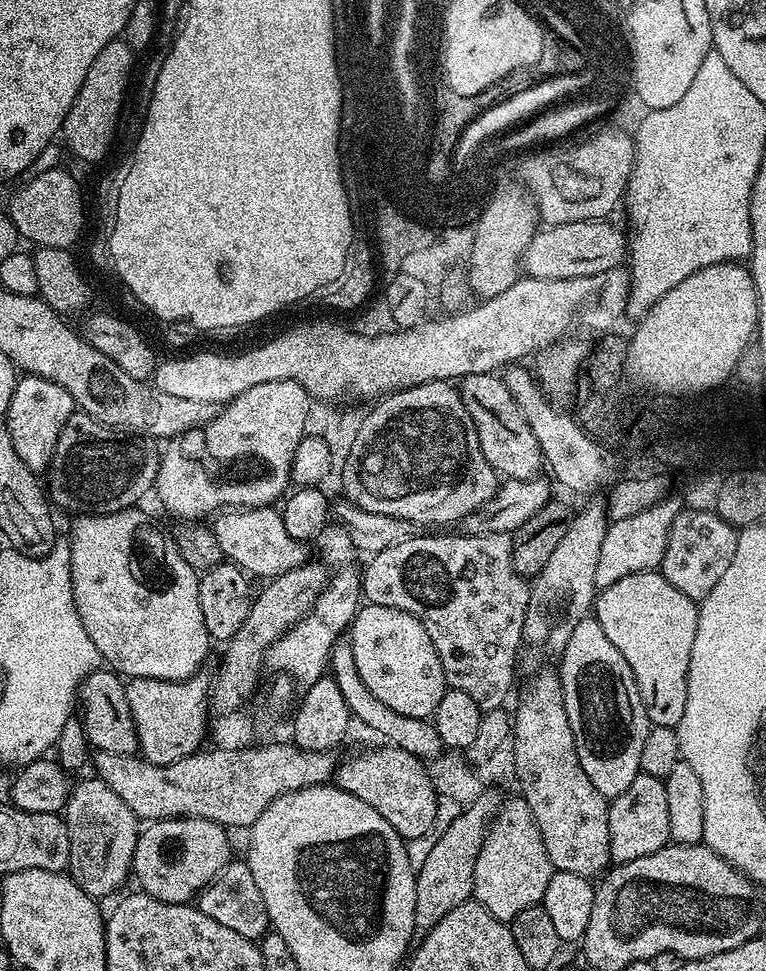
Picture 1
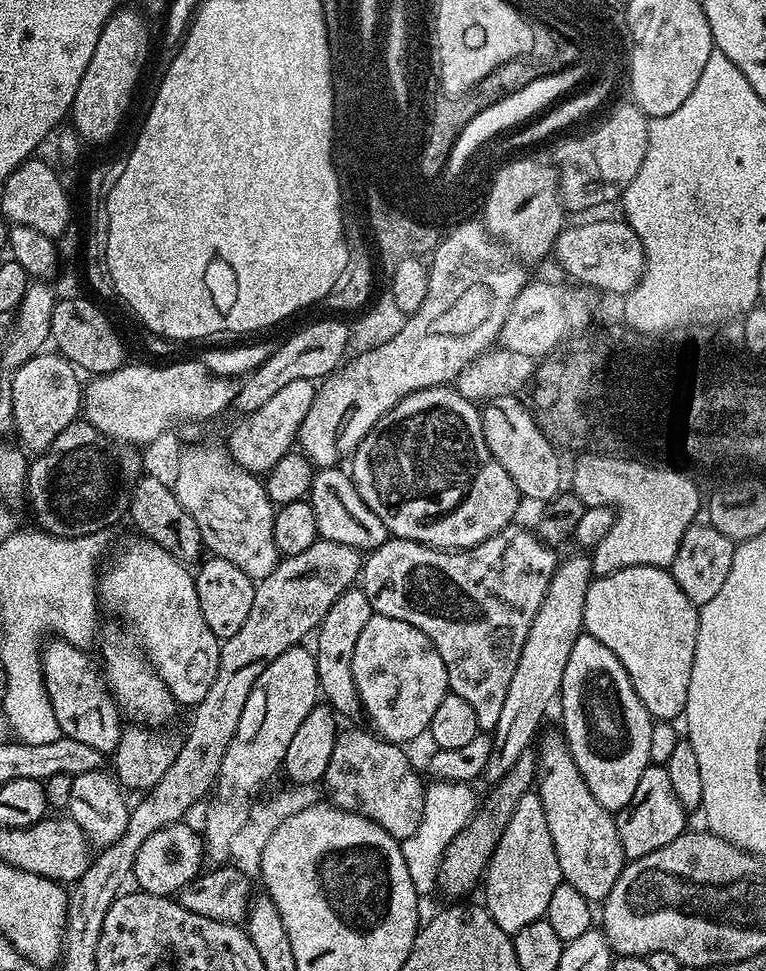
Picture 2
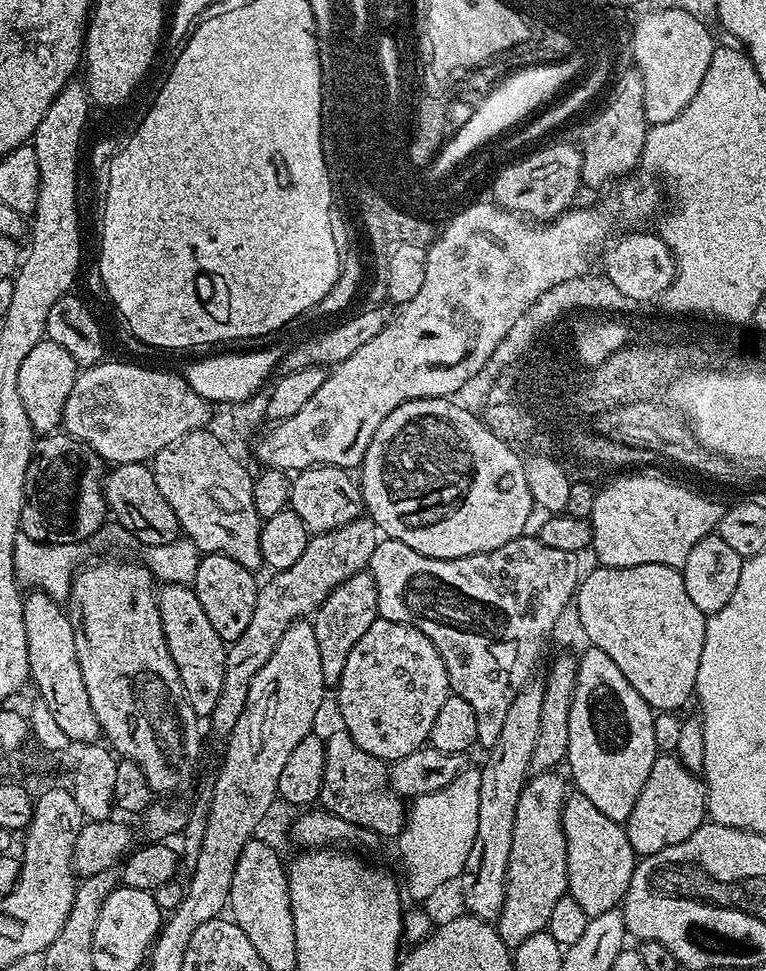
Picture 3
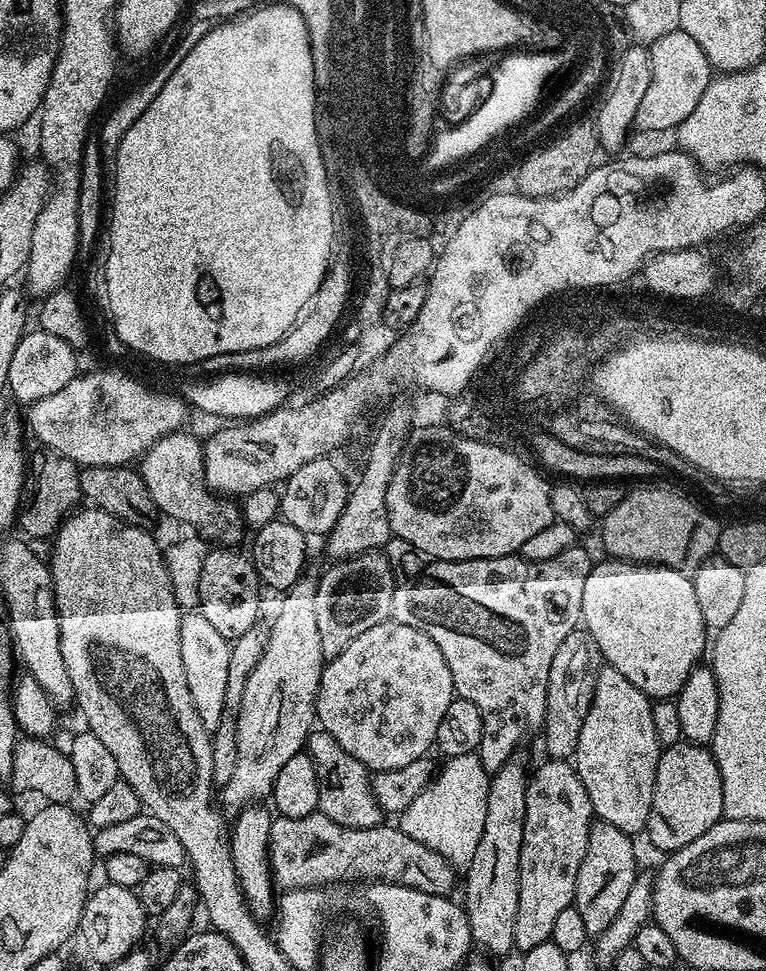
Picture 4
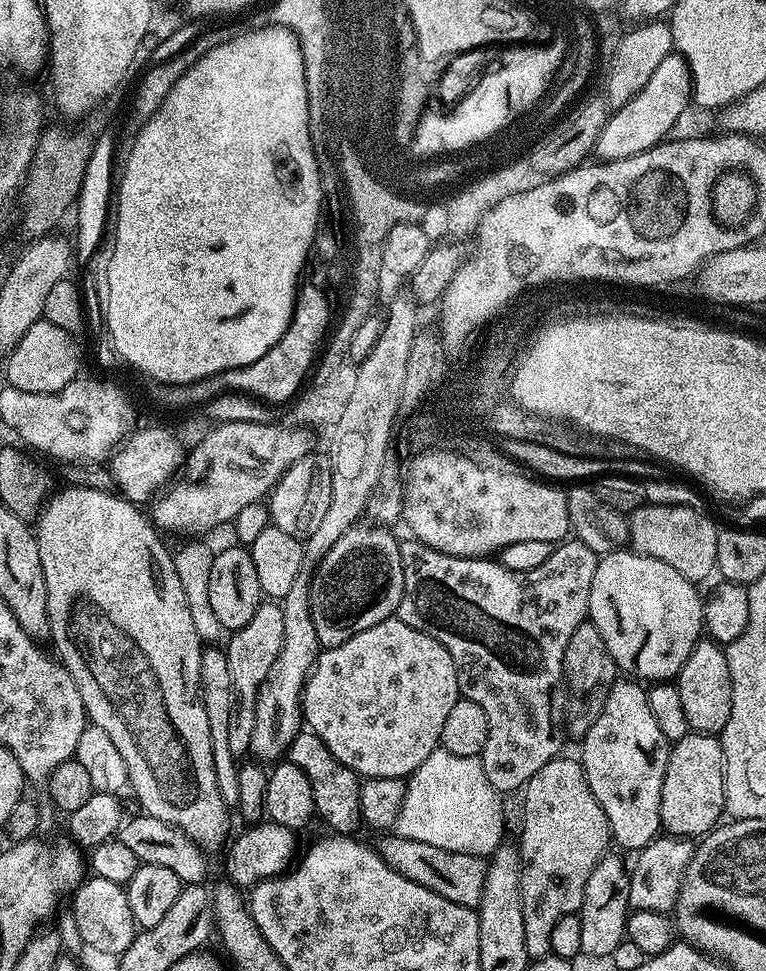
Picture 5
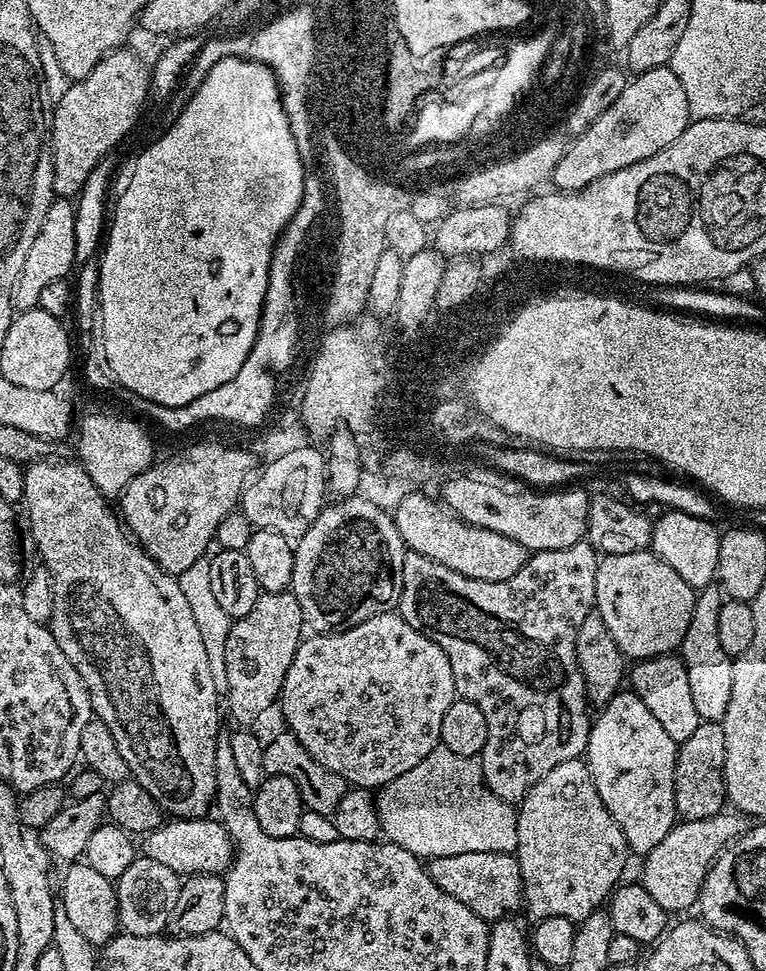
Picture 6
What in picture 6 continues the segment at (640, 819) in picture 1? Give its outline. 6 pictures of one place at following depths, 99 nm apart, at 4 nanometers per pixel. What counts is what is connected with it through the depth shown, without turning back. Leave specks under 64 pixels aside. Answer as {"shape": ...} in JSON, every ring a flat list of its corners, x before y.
{"shape":[[701,722,698,730,678,745,676,753,676,785,674,800,677,817,685,820,701,820,719,816,726,808,724,790,724,763,726,762,726,738,720,722]]}

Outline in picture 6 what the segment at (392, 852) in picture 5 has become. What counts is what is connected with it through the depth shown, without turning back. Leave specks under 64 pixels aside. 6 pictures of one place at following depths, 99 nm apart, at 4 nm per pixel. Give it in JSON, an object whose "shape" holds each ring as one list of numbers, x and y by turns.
{"shape":[[471,852,453,856,434,856,426,864,430,878,446,894,458,898,462,906,470,906,478,918,489,922,511,917,521,911,524,883,515,855,511,852]]}

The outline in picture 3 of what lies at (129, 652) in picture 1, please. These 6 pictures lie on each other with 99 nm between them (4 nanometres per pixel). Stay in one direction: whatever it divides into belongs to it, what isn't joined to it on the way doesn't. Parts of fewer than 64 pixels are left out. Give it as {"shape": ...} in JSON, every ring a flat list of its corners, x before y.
{"shape":[[165,583,159,589,158,599,166,646,170,650,170,658,174,658,174,666,178,666,186,698,197,717,211,717,214,706,218,706,218,694,222,694,226,642,218,638,214,626,210,626,191,586]]}

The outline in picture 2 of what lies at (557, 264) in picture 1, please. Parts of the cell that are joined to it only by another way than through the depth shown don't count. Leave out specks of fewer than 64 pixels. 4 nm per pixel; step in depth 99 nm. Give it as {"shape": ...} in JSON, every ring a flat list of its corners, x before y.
{"shape":[[623,218,588,220,573,228,564,226,556,236,555,256,557,262,576,279,573,281,589,289,596,288,601,293,633,289,644,273,642,242]]}

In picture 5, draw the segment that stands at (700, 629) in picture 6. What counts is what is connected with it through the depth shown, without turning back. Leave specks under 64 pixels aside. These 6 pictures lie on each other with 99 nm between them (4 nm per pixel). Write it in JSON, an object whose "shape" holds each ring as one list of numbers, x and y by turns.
{"shape":[[711,638,700,639,694,646,694,650,690,650,690,658,686,658,686,666,682,666,675,686,682,694,682,710,686,713,689,729,707,736,719,736,720,731,726,726,726,722,730,722,732,713,732,679,730,678,727,651]]}

